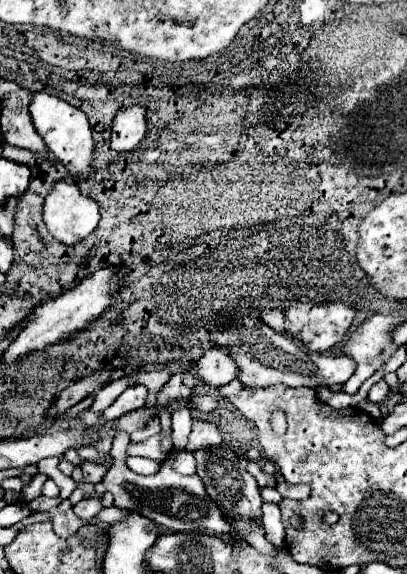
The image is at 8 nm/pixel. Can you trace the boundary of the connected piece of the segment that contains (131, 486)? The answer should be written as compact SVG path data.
M173 449L169 453L169 457L161 463L161 469L151 475L151 477L143 477L143 475L137 475L133 473L123 461L115 461L115 465L107 471L107 475L103 477L103 485L107 487L107 491L113 493L115 497L115 507L119 509L127 509L127 511L135 511L147 519L151 519L153 523L157 525L163 525L167 527L169 531L203 531L203 533L213 533L213 535L219 535L219 533L231 533L231 531L239 531L245 535L245 539L249 541L251 547L255 547L257 551L265 553L265 555L271 555L275 551L283 551L283 549L275 549L267 539L265 539L265 533L263 533L263 527L259 523L253 523L253 521L243 521L239 525L233 525L229 521L225 521L225 517L221 515L221 511L217 509L217 505L211 501L211 497L207 495L201 479L197 475L191 475L191 477L185 477L185 475L179 475L175 469L173 469L173 461L175 461L175 455L179 451Z

